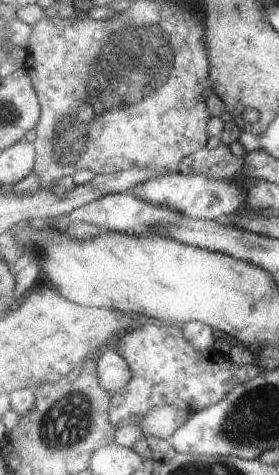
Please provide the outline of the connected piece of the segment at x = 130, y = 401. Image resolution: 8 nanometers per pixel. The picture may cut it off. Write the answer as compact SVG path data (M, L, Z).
M151 320L143 327L131 329L129 333L123 333L117 343L117 351L125 361L129 361L129 367L133 369L133 381L120 389L112 399L111 421L117 428L127 424L139 424L140 421L161 403L177 405L179 409L195 413L196 411L208 408L210 405L219 403L225 396L228 396L238 385L244 384L259 373L263 372L260 365L237 365L230 354L223 353L211 348L209 351L201 352L194 345L191 345L184 335L182 325L165 324Z

